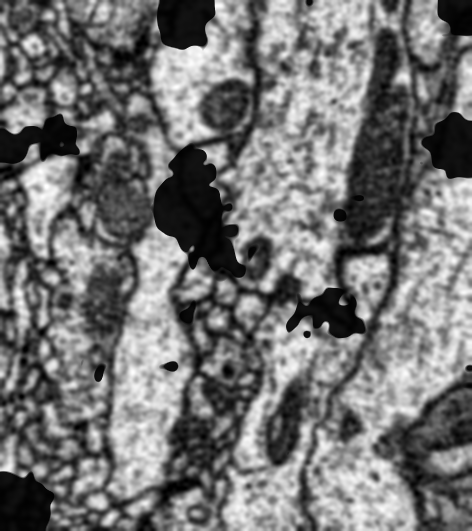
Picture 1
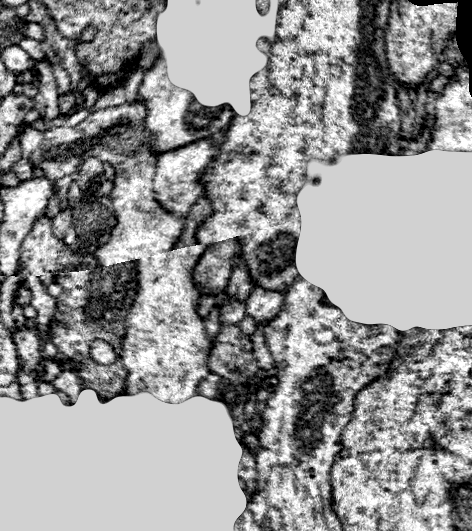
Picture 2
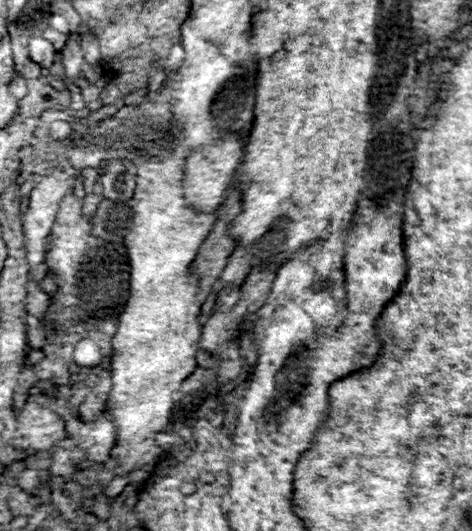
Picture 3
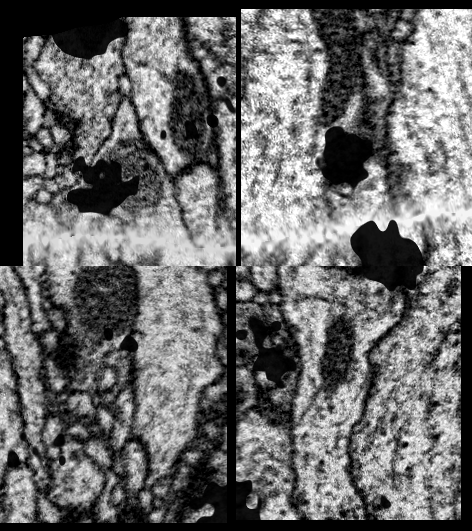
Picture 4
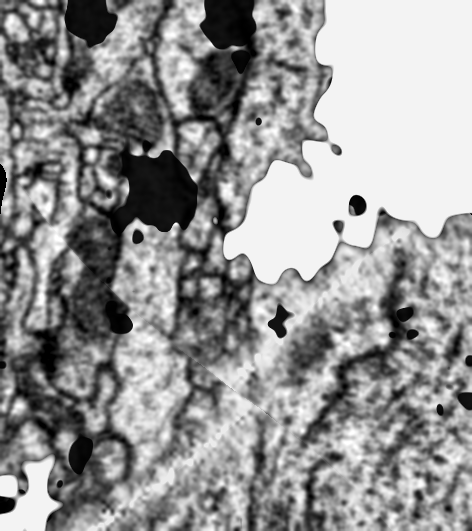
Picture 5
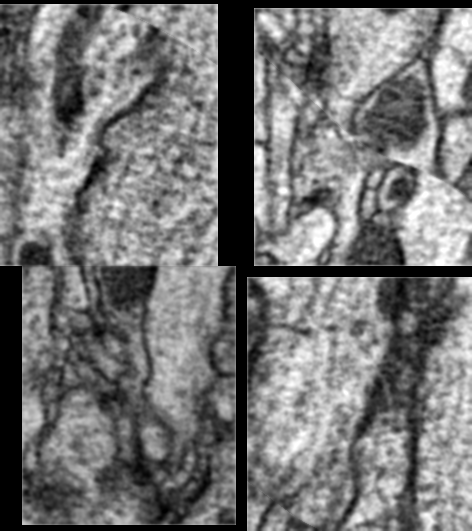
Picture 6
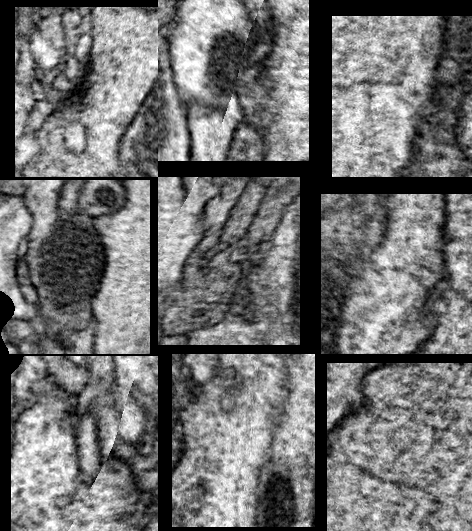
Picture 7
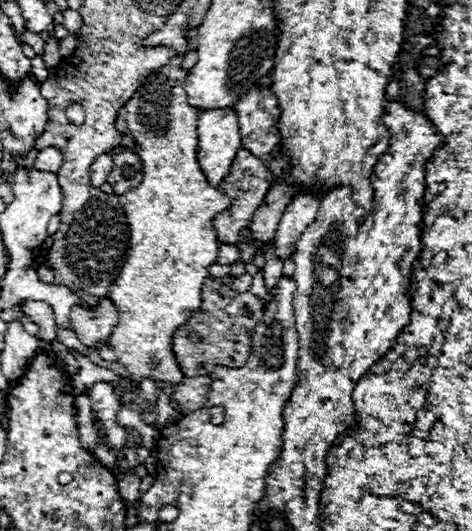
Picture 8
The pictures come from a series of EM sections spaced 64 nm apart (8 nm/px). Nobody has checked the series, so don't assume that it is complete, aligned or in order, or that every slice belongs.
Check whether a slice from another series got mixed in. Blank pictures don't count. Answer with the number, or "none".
none

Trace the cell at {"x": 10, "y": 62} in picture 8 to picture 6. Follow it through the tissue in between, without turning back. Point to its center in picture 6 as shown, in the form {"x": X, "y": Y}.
{"x": 281, "y": 114}

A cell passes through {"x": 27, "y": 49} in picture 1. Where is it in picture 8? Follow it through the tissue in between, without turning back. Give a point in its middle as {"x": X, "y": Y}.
{"x": 37, "y": 19}

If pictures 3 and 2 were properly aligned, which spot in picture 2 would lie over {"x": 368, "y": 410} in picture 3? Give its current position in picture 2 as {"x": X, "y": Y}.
{"x": 389, "y": 410}

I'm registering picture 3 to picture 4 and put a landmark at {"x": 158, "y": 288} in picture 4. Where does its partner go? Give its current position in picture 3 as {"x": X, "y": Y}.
{"x": 149, "y": 285}

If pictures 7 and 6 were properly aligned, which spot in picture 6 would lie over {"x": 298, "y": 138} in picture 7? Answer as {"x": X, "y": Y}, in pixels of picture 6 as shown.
{"x": 293, "y": 427}

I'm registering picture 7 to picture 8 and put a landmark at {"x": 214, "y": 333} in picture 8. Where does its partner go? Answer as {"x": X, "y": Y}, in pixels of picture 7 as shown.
{"x": 189, "y": 297}

